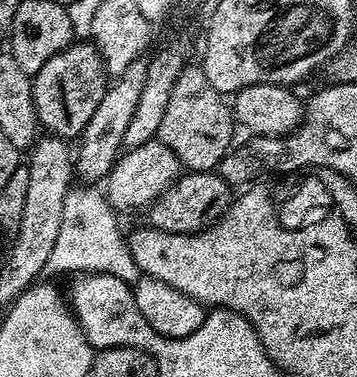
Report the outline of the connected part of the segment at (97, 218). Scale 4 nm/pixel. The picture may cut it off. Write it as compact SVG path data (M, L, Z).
M73 187L69 189L62 207L62 227L58 227L58 240L54 242L54 251L50 255L48 265L54 267L59 261L72 261L76 271L80 273L105 273L118 279L132 283L141 276L140 268L134 263L134 255L130 255L130 247L126 240L125 230L120 230L116 222L117 210L108 204L105 194L96 187Z

